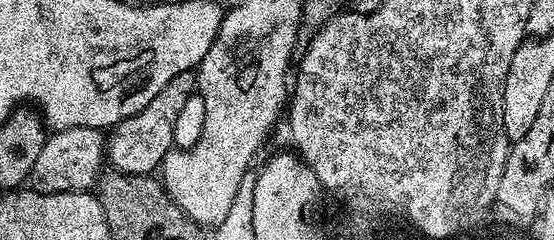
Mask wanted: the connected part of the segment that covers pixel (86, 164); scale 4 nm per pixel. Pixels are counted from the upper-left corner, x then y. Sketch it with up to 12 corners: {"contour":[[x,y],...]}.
{"contour":[[98,128],[50,133],[32,167],[43,194],[90,191],[102,173]]}

